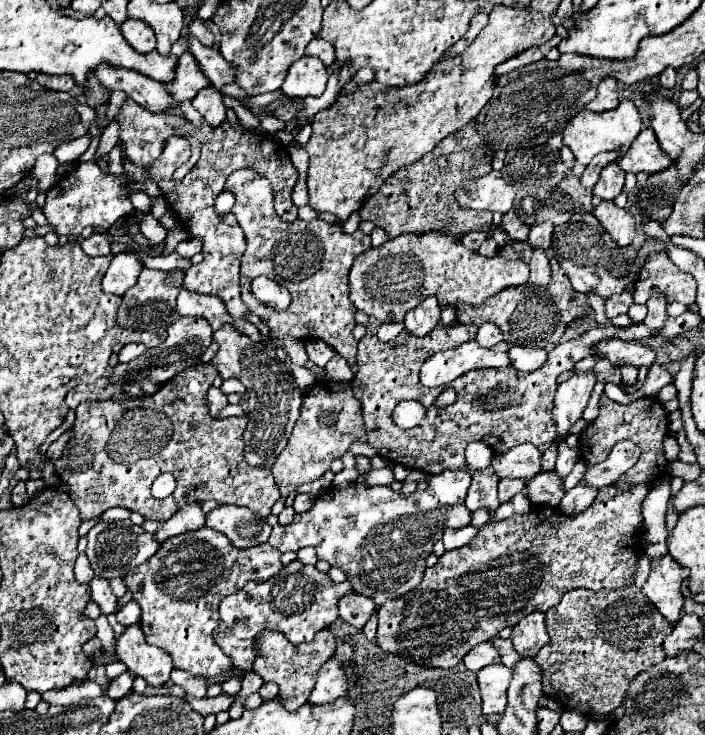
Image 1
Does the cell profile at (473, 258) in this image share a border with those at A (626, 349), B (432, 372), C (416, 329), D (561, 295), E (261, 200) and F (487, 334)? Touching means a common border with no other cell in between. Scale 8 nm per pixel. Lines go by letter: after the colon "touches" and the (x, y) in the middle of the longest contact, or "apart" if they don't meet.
A: apart
B: apart
C: touches (422, 302)
D: touches (492, 295)
E: touches (348, 275)
F: apart

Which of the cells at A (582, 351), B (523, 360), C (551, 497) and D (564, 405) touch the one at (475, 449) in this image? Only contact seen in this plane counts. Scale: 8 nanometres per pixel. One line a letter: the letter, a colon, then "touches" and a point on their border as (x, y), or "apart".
A: touches (471, 442)
B: apart
C: apart
D: apart

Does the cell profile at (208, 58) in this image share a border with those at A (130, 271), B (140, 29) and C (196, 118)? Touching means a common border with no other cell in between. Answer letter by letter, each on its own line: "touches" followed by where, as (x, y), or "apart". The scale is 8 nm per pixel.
A: apart
B: apart
C: apart

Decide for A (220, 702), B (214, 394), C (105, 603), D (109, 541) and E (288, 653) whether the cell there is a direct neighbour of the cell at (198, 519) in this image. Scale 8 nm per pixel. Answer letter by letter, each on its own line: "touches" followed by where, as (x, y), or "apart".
A: apart
B: apart
C: apart
D: touches (155, 540)
E: apart

